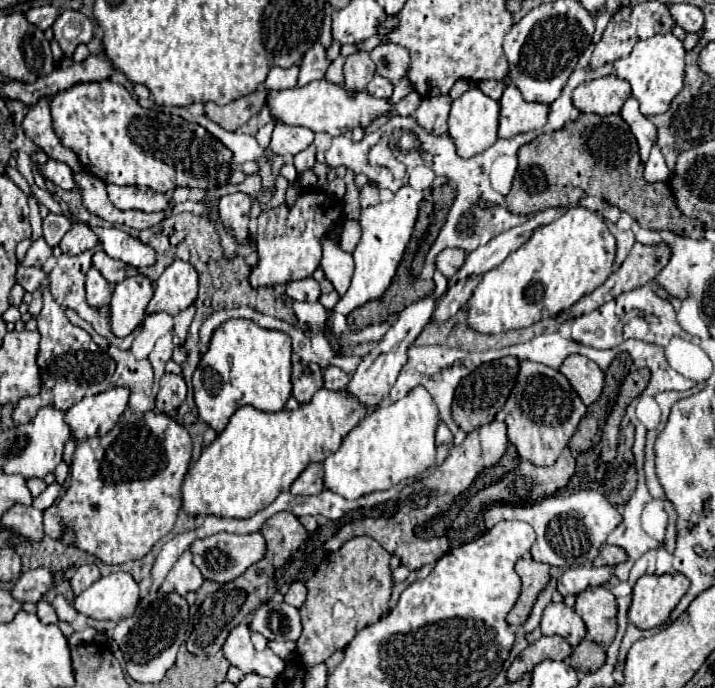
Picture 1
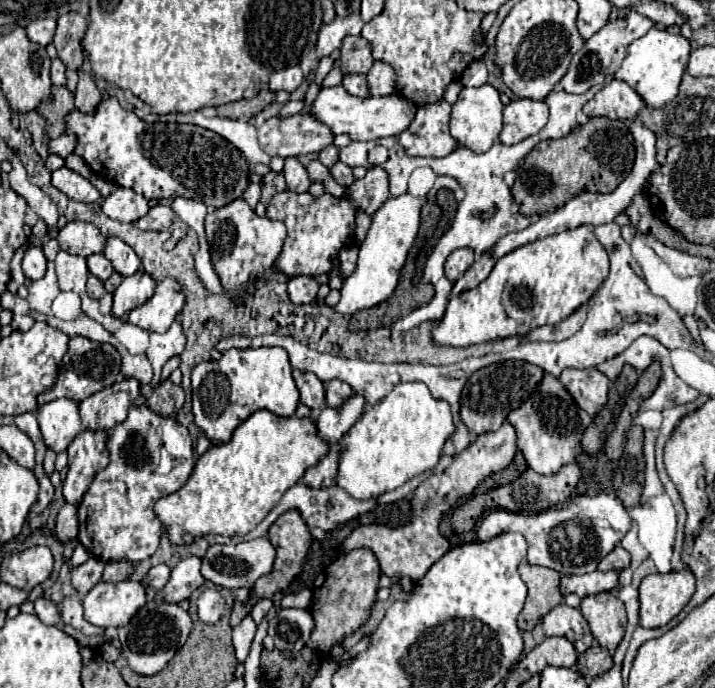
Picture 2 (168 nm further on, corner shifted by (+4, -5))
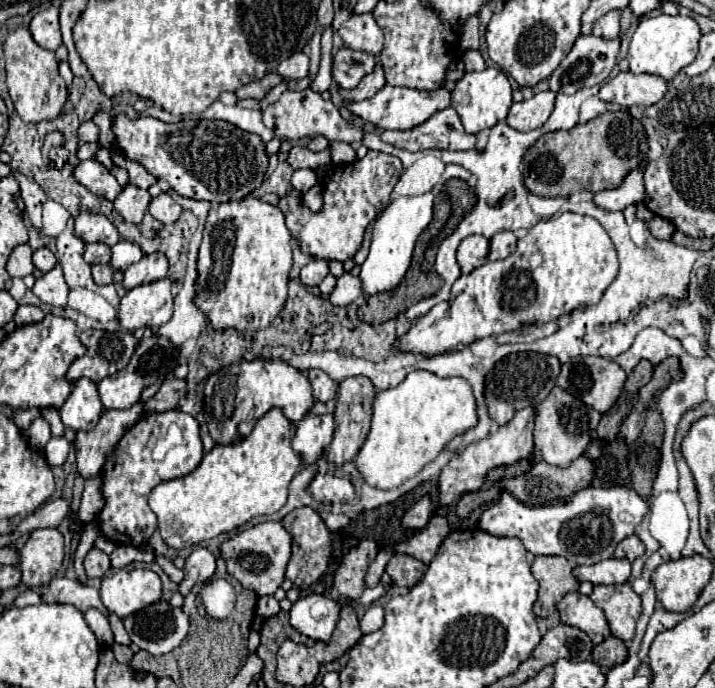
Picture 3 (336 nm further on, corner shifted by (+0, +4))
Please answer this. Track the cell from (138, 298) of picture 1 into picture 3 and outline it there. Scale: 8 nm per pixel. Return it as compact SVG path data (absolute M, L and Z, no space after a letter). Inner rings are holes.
M146 254L140 262L128 266L124 270L124 290L132 290L136 286L150 284L154 280L162 280L168 274L168 260L164 254Z

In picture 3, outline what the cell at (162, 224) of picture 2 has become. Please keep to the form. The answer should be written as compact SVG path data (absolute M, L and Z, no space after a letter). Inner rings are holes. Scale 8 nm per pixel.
M162 192L158 198L152 198L152 202L150 202L150 206L148 206L148 212L150 212L156 220L160 220L162 224L172 224L172 222L176 222L178 216L182 214L182 206L176 204L176 202L170 198L170 194Z

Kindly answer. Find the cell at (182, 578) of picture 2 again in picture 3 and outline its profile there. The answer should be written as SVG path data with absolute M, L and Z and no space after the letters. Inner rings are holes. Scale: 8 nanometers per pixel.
M196 548L188 558L184 566L184 580L180 582L180 594L188 596L194 584L204 584L212 578L216 570L216 556L208 552L206 548Z

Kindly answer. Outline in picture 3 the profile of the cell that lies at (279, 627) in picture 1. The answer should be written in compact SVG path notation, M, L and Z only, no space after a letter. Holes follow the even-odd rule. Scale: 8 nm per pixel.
M322 594L298 598L290 610L290 626L312 640L326 640L334 632L338 614L346 604L334 602Z

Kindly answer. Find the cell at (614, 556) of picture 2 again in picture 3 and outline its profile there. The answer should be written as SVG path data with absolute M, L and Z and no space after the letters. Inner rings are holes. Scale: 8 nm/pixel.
M628 536L624 538L618 546L616 546L616 552L614 552L614 558L628 558L630 562L638 556L644 554L644 546L642 542L636 538L636 536Z

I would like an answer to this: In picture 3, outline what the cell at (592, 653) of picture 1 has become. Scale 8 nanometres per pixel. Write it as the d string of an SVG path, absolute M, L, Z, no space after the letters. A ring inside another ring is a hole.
M608 636L602 644L594 646L592 662L596 666L600 666L602 670L608 670L608 668L612 668L616 664L622 664L626 660L626 654L628 654L626 644L616 636Z

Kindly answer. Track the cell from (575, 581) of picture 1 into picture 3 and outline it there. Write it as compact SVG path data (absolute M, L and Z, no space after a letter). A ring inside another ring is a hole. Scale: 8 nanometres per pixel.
M608 558L596 562L592 566L576 566L572 570L578 582L592 582L592 584L624 584L630 578L630 562L626 558Z

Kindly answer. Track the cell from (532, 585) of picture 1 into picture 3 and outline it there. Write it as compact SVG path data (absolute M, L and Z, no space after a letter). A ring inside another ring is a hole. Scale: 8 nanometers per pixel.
M536 556L532 562L532 576L540 582L538 598L532 608L536 618L550 616L562 596L578 588L572 568L562 556Z

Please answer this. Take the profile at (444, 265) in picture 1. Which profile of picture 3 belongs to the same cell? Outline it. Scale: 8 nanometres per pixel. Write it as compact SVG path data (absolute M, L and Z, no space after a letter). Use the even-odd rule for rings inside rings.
M468 236L460 242L458 246L458 264L462 268L462 274L470 274L472 270L480 268L482 264L486 264L486 254L490 248L490 240L482 238L482 236Z

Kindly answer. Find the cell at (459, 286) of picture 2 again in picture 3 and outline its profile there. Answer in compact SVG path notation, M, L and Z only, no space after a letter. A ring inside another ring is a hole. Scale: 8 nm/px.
M498 232L496 236L490 238L490 252L488 252L488 260L502 260L506 256L510 256L514 252L516 246L516 236L512 232Z

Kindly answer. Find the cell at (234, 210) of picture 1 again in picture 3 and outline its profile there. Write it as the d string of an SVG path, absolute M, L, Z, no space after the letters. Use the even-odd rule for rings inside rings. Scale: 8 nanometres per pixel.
M246 196L210 208L204 240L198 252L198 306L214 328L266 328L286 302L286 282L292 268L290 230L278 206Z

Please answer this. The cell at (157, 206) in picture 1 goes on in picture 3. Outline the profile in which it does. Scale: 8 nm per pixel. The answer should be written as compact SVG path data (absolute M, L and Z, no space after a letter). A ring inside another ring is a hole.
M126 184L114 200L114 210L120 212L126 222L140 224L142 216L146 214L148 204L150 204L148 190L140 190L134 184Z

